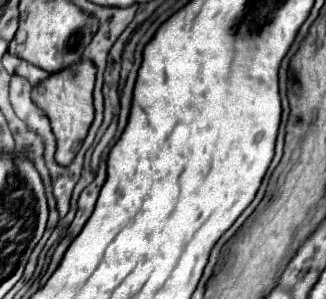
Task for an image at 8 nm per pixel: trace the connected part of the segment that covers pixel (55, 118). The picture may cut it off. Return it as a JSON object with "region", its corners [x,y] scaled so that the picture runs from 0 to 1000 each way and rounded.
{"region":[[[245,204],[209,231],[190,231],[184,244],[166,244],[160,258],[147,258],[141,271],[129,271],[117,291],[98,298],[98,338],[141,378],[141,391],[153,398],[160,438],[172,452],[178,552],[221,545],[288,405],[288,331],[282,331],[288,258],[294,258],[294,224],[276,204]]]}

